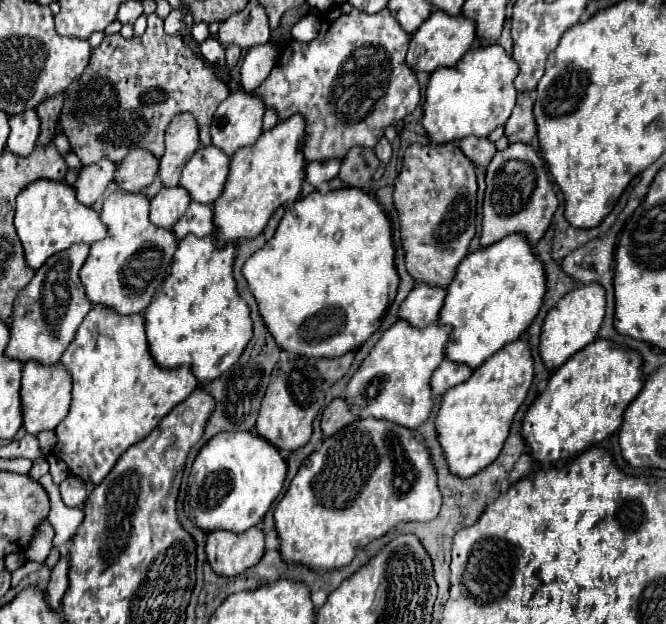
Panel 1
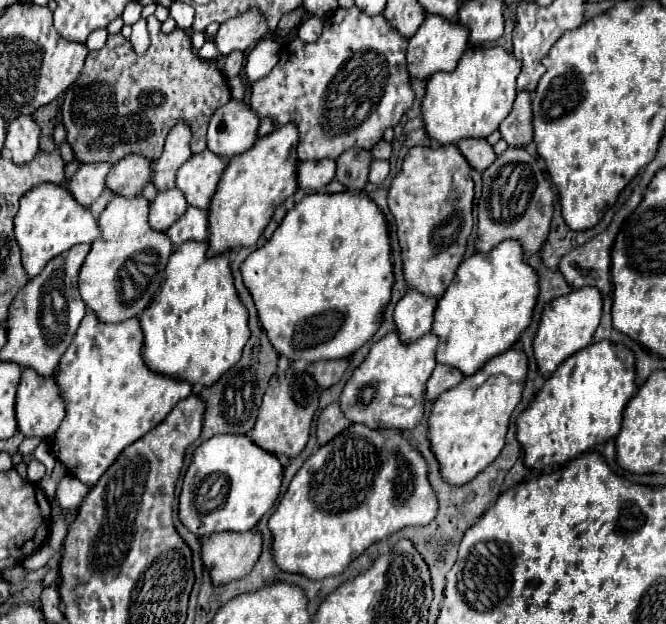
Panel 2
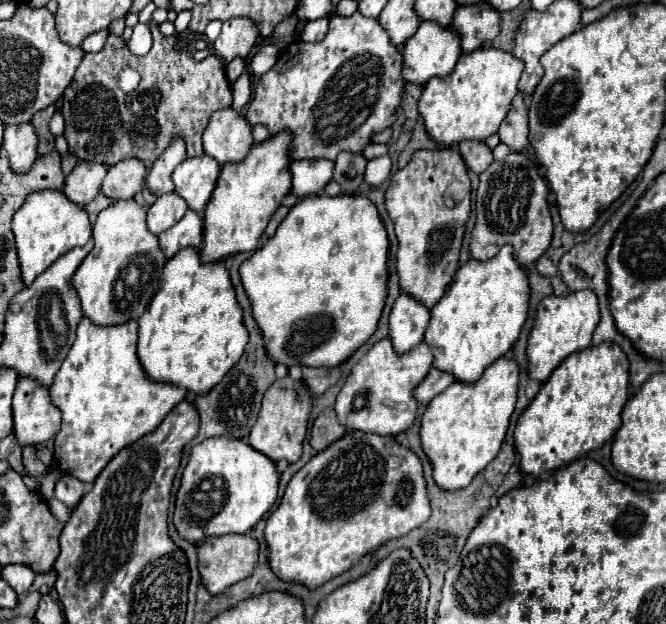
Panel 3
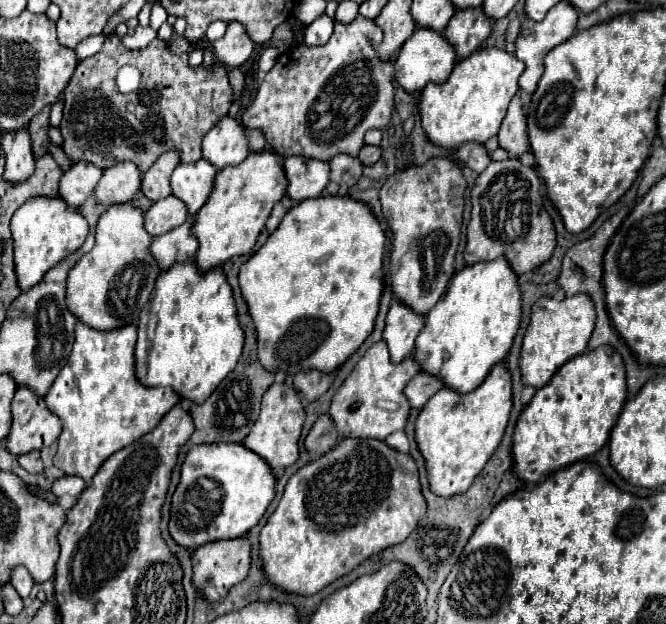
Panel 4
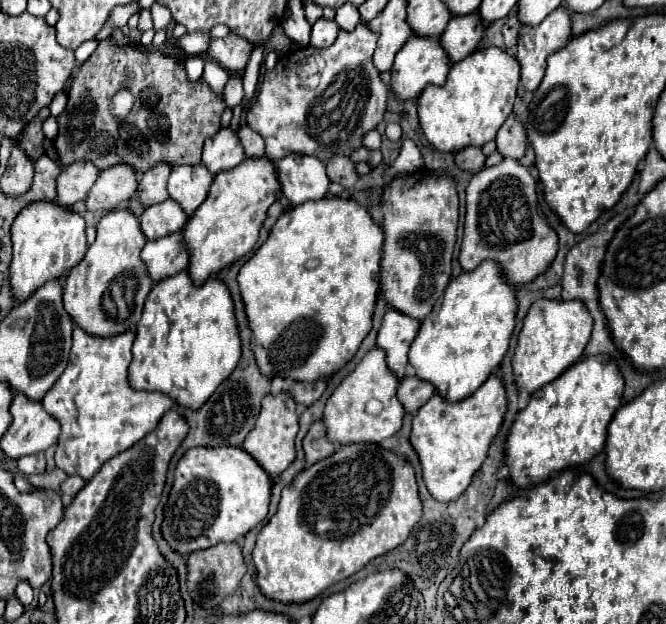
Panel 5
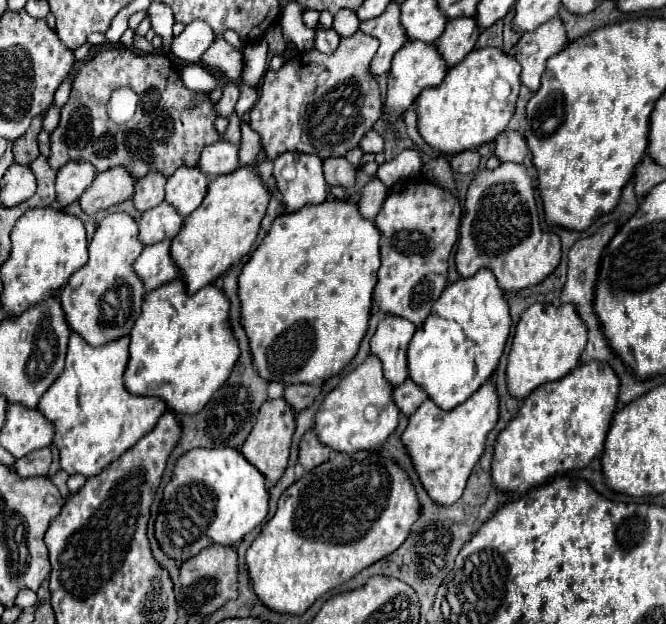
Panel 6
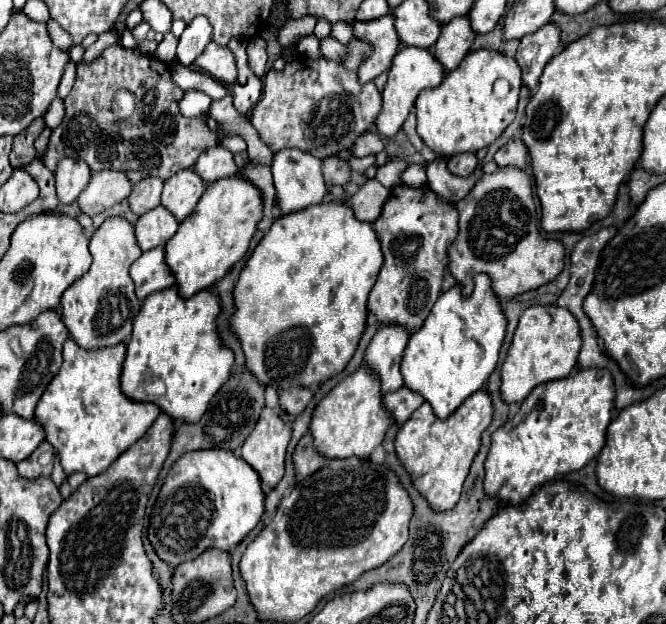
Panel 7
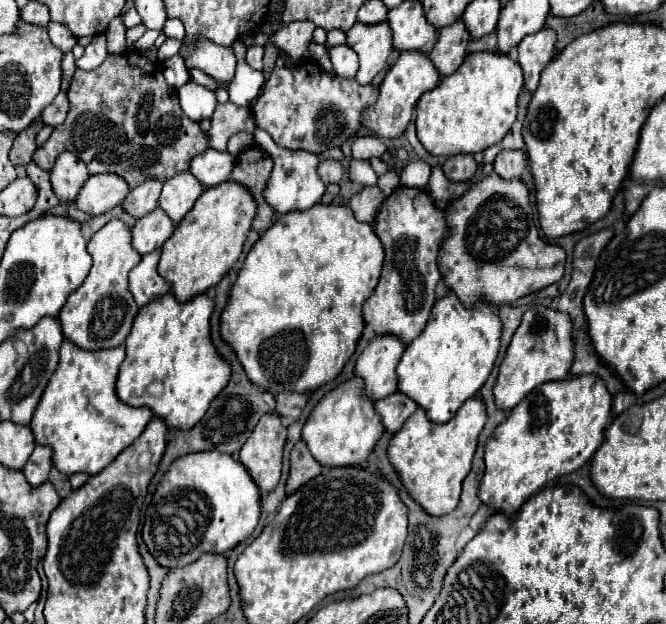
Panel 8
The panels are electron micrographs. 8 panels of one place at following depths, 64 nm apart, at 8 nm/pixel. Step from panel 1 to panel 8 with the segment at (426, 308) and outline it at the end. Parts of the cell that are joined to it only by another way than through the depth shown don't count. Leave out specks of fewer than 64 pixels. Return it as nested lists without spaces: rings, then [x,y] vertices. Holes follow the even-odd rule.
[[[374,336],[356,360],[356,376],[364,378],[366,392],[380,400],[398,392],[396,366],[402,358],[404,342],[396,336]]]

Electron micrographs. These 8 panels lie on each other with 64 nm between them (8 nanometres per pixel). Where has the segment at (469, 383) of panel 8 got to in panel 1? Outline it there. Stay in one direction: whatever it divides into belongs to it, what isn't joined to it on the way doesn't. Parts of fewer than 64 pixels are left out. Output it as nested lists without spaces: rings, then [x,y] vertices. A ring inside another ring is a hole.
[[[520,232],[498,240],[488,248],[468,254],[448,286],[440,324],[454,328],[446,346],[446,358],[478,368],[502,346],[518,340],[536,318],[546,294],[544,264]]]

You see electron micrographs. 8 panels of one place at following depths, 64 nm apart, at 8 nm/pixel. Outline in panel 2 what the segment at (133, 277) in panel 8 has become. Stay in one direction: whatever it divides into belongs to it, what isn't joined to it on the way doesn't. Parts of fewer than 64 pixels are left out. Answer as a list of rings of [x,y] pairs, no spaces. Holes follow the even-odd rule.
[[[190,206],[166,234],[174,246],[180,246],[184,240],[208,240],[208,212]]]

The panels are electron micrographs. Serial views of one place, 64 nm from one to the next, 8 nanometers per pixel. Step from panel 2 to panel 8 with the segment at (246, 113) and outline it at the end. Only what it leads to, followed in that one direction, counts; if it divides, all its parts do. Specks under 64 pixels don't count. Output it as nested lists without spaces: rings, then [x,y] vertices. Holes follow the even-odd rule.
[[[208,148],[204,154],[196,156],[190,164],[190,172],[206,186],[216,186],[220,182],[226,182],[232,174],[232,164],[236,158],[228,152],[220,152],[214,148]]]

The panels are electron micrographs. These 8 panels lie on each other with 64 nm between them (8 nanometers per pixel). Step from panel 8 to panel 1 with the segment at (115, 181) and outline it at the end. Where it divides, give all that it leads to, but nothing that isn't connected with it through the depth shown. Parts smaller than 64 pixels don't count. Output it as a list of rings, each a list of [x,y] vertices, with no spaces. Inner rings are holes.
[[[136,148],[120,162],[114,180],[126,192],[144,192],[158,176],[160,160],[146,148]]]

